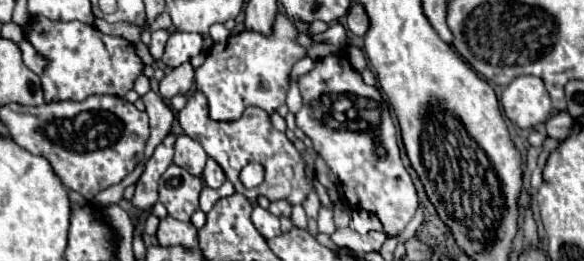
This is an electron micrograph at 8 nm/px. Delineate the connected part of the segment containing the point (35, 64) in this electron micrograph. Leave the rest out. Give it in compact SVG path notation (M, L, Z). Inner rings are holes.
M22 40L18 46L20 46L20 52L22 52L22 62L24 62L32 72L42 74L44 66L46 66L46 60L34 50L34 46L30 46L28 40Z

